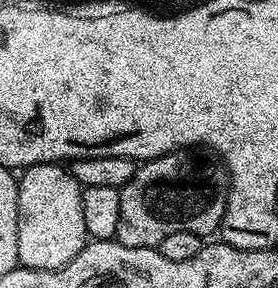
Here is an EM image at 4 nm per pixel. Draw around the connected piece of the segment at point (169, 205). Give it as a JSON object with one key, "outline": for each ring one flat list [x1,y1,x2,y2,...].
{"outline":[[186,149,175,150,172,154,157,156,149,161,136,165,133,180,120,190,121,220,117,220,117,232,114,241,125,244,129,248,157,248,165,236,173,232,193,232,200,236,208,236,223,225,223,213,227,207,227,188,229,179,227,171,218,161,206,162,203,158,194,158,194,153]]}

